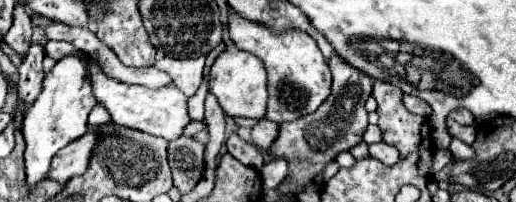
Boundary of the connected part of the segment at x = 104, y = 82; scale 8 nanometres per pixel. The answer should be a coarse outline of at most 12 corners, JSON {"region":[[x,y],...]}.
{"region":[[70,42],[46,56],[80,54],[94,98],[118,126],[176,140],[190,122],[186,96],[108,78]]}

